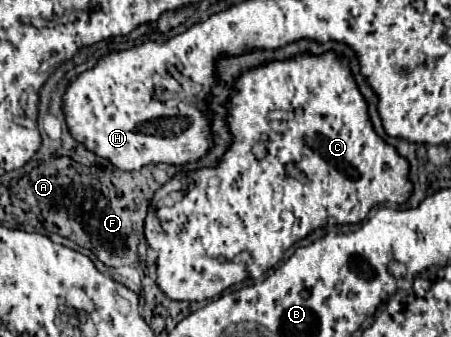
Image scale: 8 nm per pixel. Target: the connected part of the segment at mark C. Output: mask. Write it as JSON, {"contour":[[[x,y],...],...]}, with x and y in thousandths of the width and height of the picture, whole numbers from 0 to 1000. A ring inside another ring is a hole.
{"contour":[[[727,154],[714,166],[661,166],[661,172],[643,172],[634,184],[603,184],[563,208],[550,208],[537,220],[537,231],[528,237],[528,279],[514,291],[510,303],[510,386],[519,392],[519,427],[514,439],[501,451],[497,475],[479,493],[479,499],[452,499],[452,534],[404,534],[404,528],[386,528],[373,546],[364,546],[346,576],[341,576],[341,605],[328,623],[328,647],[319,659],[319,688],[324,688],[324,718],[333,736],[341,736],[350,748],[350,849],[359,855],[359,866],[377,884],[377,890],[412,890],[412,896],[452,896],[466,890],[475,878],[488,878],[501,855],[537,837],[541,825],[581,825],[590,813],[590,801],[599,801],[612,777],[621,777],[625,754],[661,712],[670,712],[674,700],[683,700],[696,677],[718,671],[732,647],[741,647],[749,665],[789,665],[816,647],[816,629],[829,605],[838,599],[874,599],[874,605],[896,605],[914,546],[905,534],[905,481],[865,433],[856,427],[847,409],[834,404],[825,368],[816,362],[816,326],[812,326],[812,297],[798,285],[780,220],[772,214],[772,196],[758,172],[749,172],[745,160]],[[581,439],[590,445],[581,463],[568,457],[568,445]],[[537,748],[554,748],[559,777],[554,783],[519,783],[519,777],[501,777],[488,783],[479,777],[479,760],[497,760],[506,772],[514,772],[519,760],[537,754]]]}

